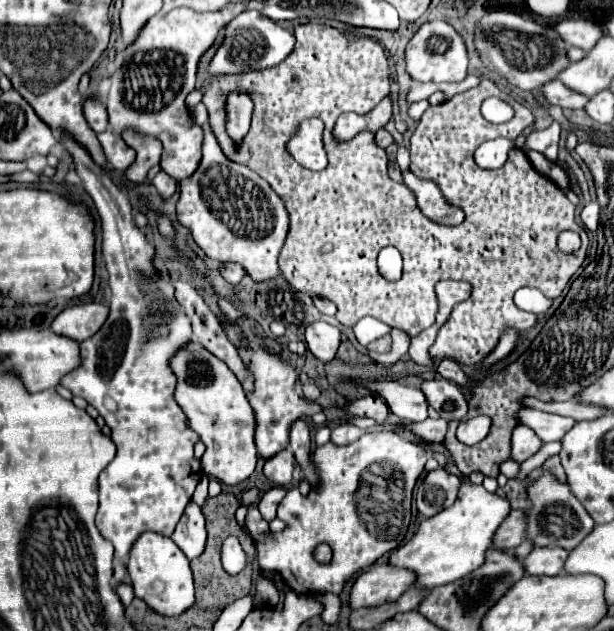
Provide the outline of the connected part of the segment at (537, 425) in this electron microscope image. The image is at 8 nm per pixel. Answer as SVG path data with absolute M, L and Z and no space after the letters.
M520 409L518 423L530 427L546 443L546 441L560 441L564 433L572 429L574 419L552 415L552 413L542 413L534 409Z

